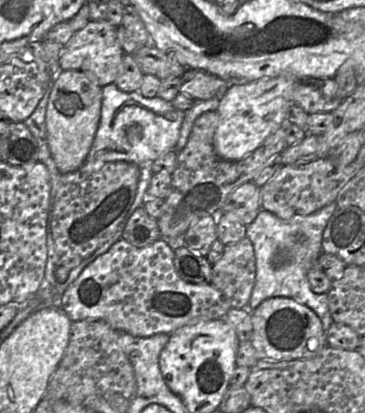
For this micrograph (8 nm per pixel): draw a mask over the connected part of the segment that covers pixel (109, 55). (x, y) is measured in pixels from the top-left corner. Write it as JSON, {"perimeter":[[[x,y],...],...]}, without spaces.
{"perimeter":[[[108,20],[90,21],[77,31],[64,46],[59,61],[59,69],[75,70],[91,74],[98,84],[104,87],[115,83],[124,56],[124,51],[117,37],[117,27]]]}

